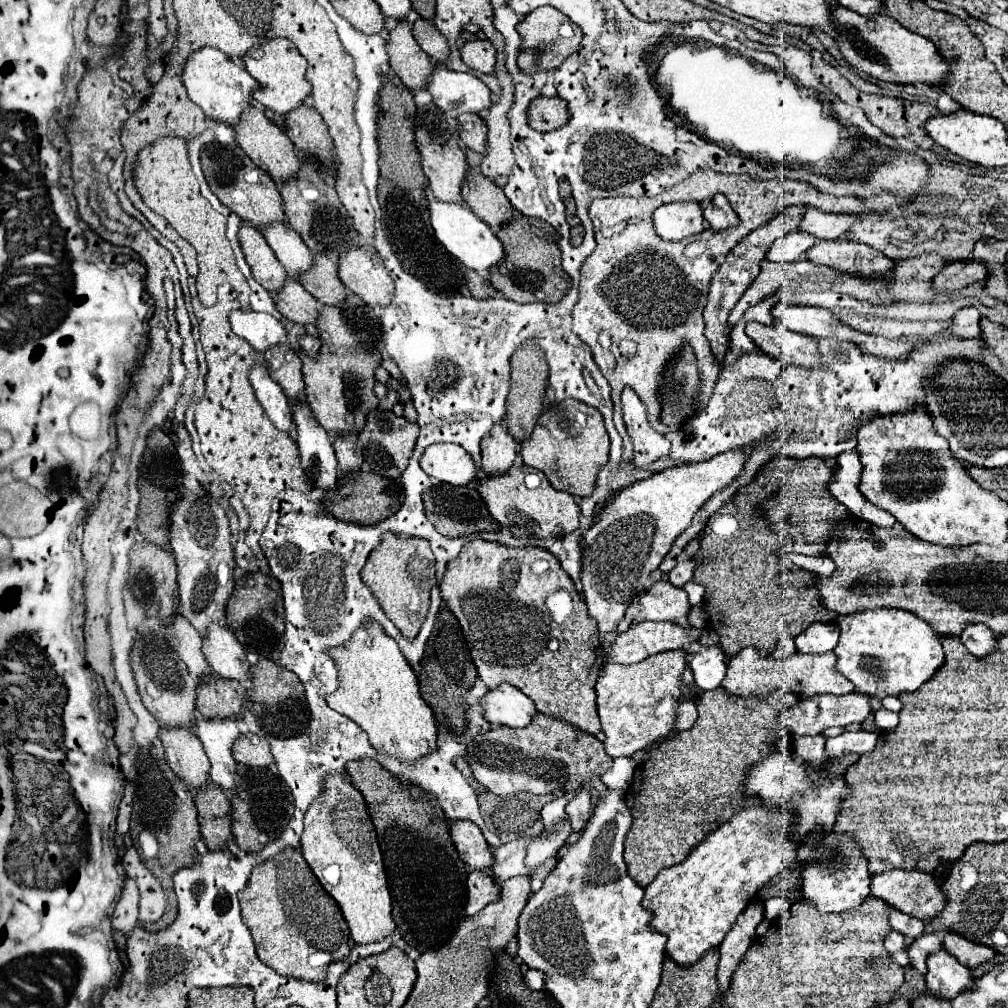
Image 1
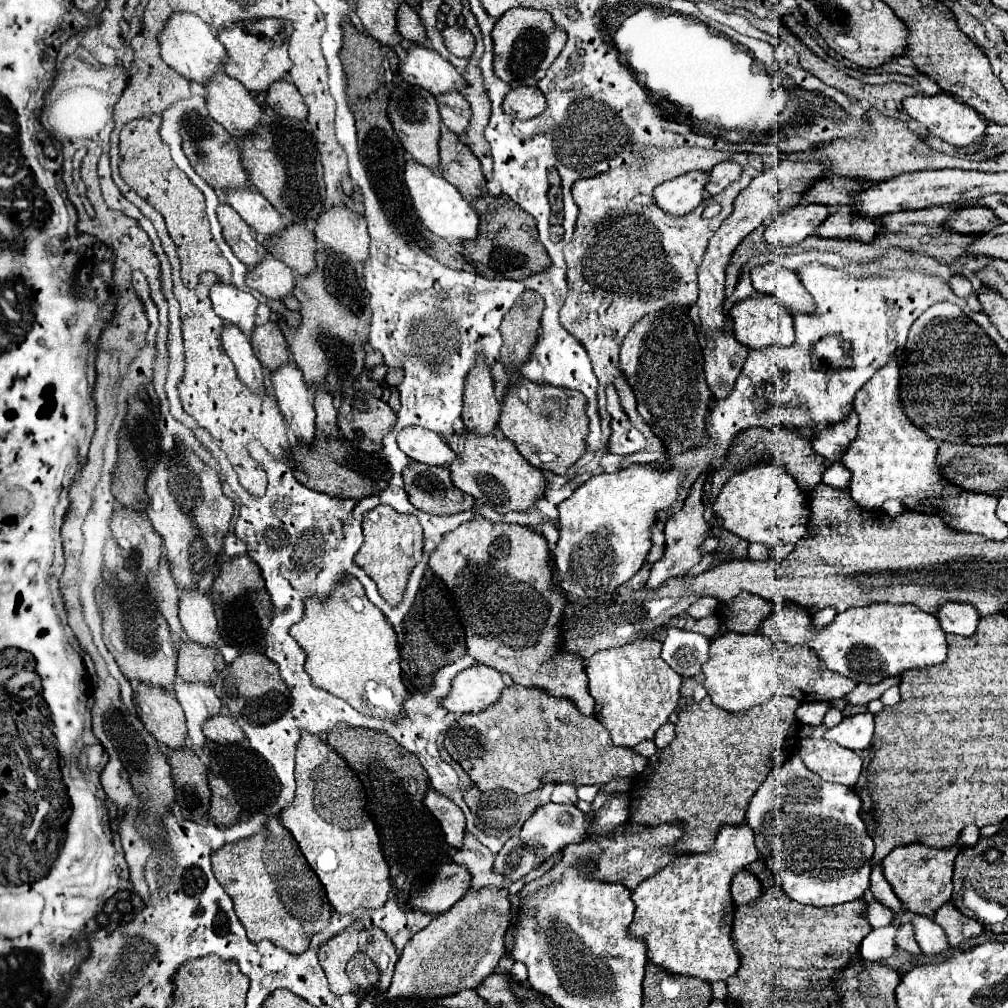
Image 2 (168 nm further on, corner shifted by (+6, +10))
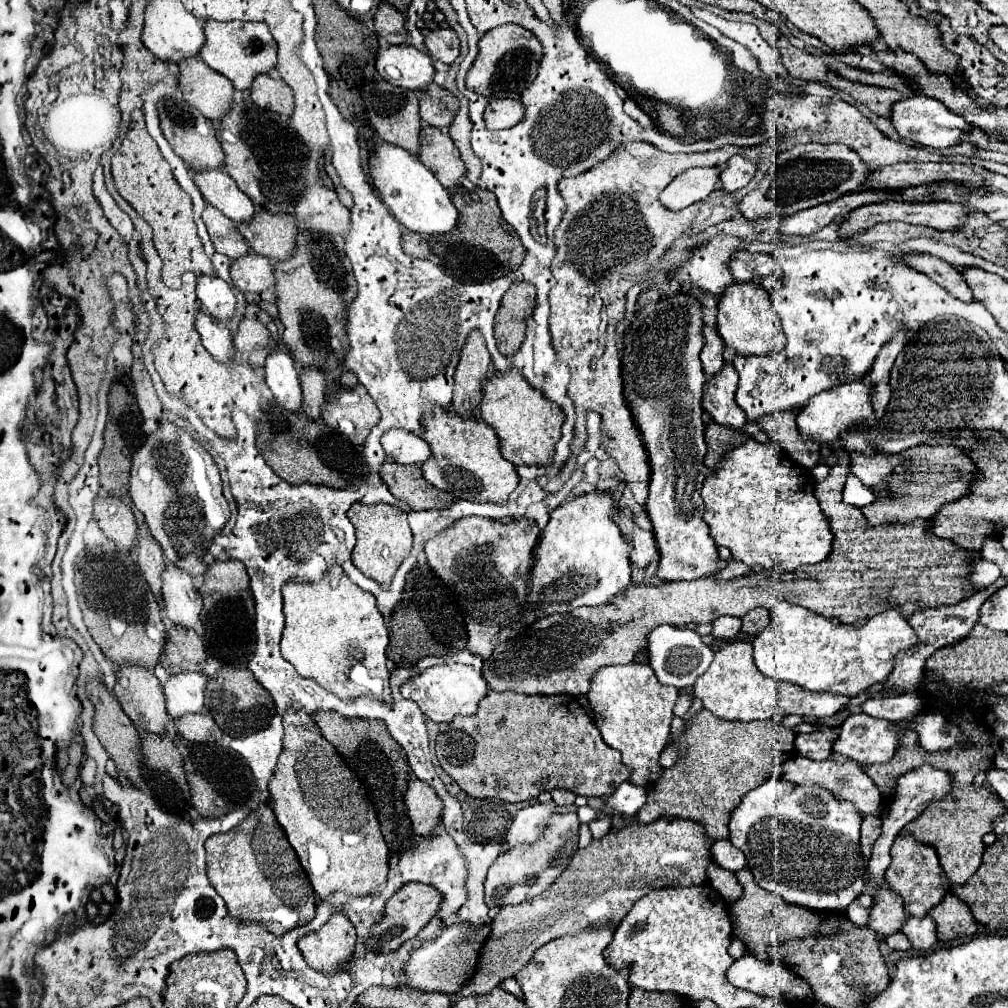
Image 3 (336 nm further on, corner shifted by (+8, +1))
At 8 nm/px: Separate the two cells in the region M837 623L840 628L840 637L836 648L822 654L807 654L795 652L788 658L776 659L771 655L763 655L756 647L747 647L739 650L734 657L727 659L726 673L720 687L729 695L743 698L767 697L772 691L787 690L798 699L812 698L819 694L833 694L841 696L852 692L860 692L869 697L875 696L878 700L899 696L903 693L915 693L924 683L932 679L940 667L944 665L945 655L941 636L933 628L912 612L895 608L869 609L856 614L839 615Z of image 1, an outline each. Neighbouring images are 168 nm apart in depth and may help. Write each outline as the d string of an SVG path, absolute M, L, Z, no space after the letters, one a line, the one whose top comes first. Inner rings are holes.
M895 608L869 609L856 614L839 615L837 623L840 637L833 652L836 654L836 671L852 682L855 691L875 696L878 700L899 696L903 693L915 693L924 683L932 679L940 667L944 665L945 655L941 636L933 628L912 612Z
M747 647L727 659L726 673L720 687L729 695L758 699L780 689L792 692L798 699L812 698L819 694L841 696L855 692L855 686L836 671L835 664L836 654L833 651L822 654L795 652L779 660L771 655L763 655L756 647Z

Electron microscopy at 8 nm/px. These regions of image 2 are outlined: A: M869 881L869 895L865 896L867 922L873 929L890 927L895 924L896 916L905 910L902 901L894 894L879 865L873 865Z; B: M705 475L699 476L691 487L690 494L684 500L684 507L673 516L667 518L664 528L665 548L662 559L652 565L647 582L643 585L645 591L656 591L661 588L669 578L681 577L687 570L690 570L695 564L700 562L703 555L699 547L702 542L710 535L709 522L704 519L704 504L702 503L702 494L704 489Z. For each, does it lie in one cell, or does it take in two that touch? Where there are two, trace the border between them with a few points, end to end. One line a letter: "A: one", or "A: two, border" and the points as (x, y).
A: two, border (869, 895), (888, 907), (896, 915)
B: one

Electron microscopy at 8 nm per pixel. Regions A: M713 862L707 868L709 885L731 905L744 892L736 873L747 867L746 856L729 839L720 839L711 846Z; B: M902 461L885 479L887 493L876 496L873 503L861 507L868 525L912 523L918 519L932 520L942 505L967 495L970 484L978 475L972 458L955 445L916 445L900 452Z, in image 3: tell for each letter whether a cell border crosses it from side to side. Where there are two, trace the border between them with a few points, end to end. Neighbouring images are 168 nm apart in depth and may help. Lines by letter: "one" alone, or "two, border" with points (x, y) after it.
A: two, border (713, 862), (724, 867), (735, 874)
B: one

